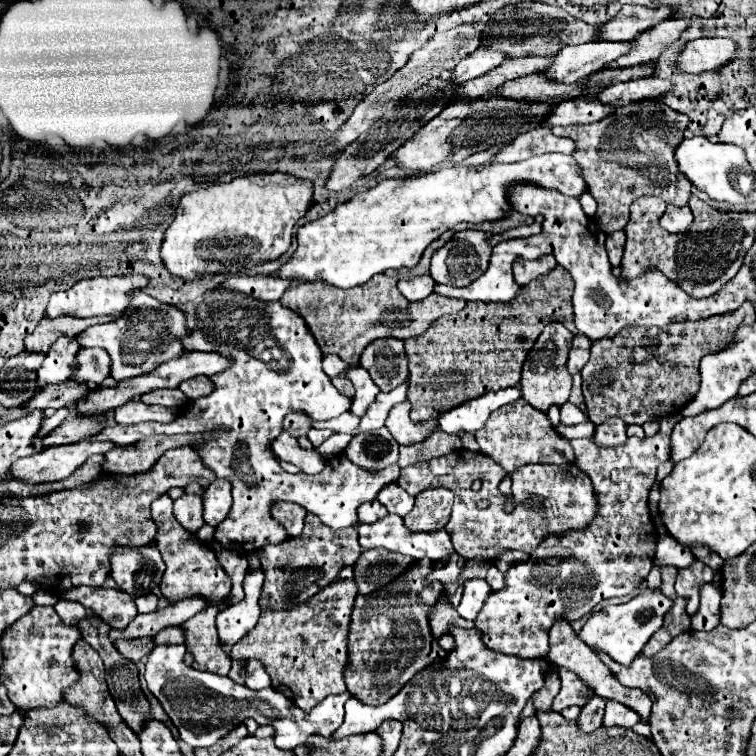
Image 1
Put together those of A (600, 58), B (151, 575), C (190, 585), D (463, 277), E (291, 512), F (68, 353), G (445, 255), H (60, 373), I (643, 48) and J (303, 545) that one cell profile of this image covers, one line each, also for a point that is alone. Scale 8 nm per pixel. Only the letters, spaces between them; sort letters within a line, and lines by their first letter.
A
B
C
D G
E
F H
I
J

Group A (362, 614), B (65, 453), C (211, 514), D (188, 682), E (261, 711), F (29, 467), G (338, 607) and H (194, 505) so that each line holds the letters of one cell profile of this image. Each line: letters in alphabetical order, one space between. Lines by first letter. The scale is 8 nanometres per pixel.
A
B F
C
D E
G
H

